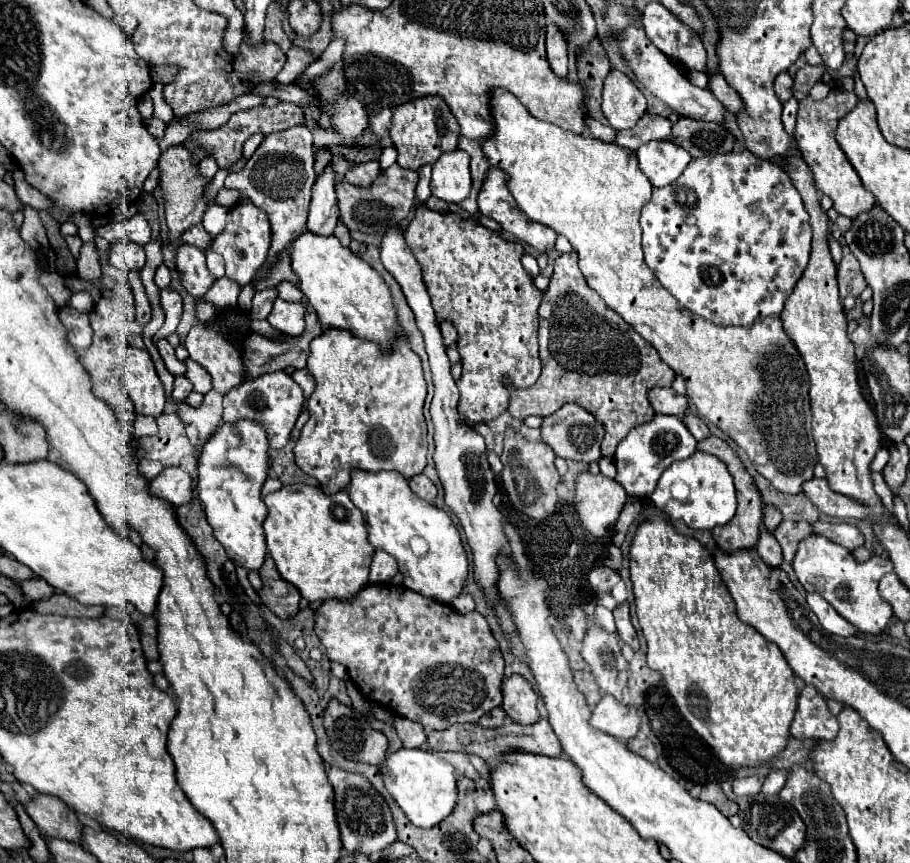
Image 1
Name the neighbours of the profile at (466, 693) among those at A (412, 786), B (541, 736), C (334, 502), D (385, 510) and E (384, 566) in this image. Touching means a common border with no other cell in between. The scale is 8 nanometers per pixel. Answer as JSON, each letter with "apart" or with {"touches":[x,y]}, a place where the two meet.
{"A":"apart","B":{"touches":[452,725]},"C":{"touches":[345,598]},"D":{"touches":[427,596]},"E":{"touches":[379,584]}}

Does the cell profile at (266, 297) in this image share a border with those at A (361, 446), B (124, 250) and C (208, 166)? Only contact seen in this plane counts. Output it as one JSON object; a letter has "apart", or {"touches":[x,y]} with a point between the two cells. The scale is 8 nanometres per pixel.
{"A":"apart","B":"apart","C":"apart"}

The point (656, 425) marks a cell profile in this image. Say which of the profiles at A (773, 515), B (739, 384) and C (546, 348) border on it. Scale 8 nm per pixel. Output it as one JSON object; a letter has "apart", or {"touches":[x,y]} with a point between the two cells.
{"A":"apart","B":"apart","C":{"touches":[629,431]}}

